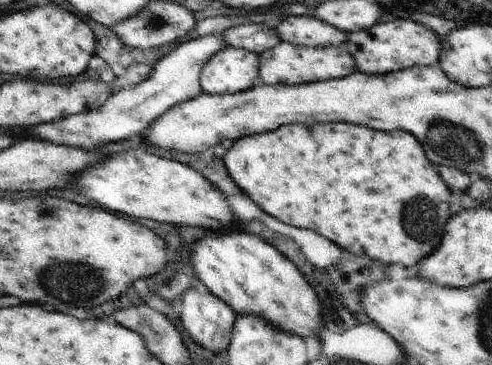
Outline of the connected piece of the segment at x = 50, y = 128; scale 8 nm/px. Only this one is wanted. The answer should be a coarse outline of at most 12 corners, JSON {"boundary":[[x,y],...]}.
{"boundary":[[222,34],[181,43],[138,85],[97,110],[32,129],[56,145],[96,149],[140,135],[200,93]]}

